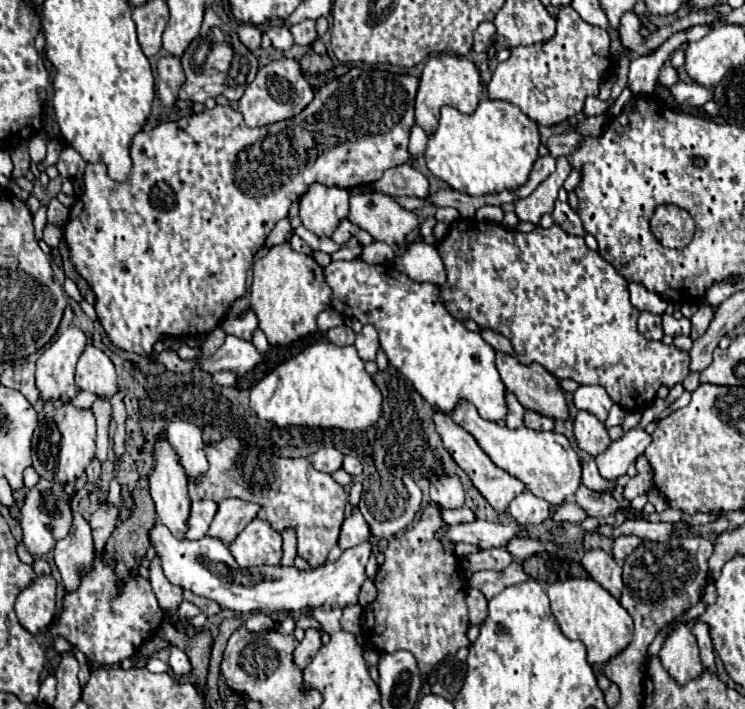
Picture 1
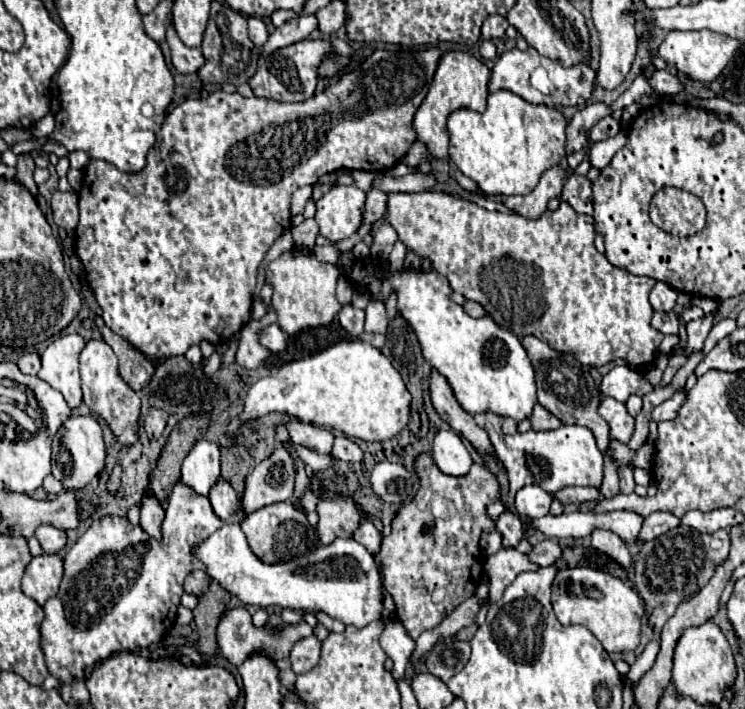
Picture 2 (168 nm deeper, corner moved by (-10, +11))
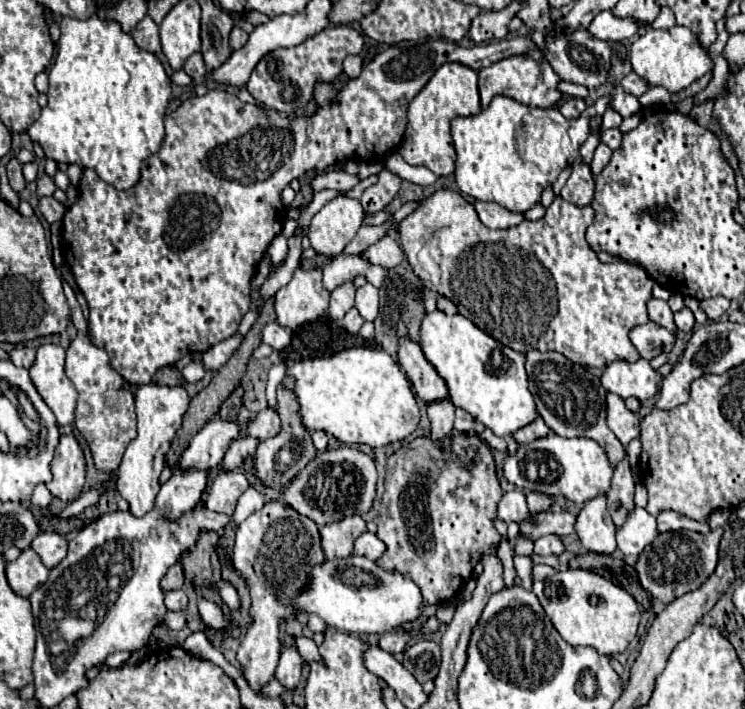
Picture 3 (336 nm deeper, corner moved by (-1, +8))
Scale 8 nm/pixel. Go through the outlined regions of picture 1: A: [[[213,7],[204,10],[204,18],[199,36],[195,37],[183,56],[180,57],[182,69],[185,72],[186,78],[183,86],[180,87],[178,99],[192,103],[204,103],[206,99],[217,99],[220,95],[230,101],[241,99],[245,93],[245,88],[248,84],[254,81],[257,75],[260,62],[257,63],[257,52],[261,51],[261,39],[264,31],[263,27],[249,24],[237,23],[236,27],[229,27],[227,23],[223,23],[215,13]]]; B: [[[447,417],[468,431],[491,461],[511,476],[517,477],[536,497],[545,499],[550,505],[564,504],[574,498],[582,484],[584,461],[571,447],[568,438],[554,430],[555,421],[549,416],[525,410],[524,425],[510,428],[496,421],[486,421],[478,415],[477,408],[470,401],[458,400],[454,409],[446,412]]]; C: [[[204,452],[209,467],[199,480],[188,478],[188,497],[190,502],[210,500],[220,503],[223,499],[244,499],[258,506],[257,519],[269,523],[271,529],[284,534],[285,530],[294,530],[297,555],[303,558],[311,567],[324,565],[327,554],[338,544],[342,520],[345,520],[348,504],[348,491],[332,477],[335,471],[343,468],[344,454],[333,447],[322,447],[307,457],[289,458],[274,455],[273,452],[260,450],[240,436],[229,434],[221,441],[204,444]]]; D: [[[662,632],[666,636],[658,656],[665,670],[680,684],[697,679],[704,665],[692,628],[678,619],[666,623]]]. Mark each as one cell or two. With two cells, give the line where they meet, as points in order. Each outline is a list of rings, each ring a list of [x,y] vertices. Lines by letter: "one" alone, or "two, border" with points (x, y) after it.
A: two, border (235, 27), (238, 38), (251, 51), (256, 53)
B: two, border (524, 425), (537, 430), (553, 430)
C: two, border (309, 458), (317, 470), (331, 474)
D: one

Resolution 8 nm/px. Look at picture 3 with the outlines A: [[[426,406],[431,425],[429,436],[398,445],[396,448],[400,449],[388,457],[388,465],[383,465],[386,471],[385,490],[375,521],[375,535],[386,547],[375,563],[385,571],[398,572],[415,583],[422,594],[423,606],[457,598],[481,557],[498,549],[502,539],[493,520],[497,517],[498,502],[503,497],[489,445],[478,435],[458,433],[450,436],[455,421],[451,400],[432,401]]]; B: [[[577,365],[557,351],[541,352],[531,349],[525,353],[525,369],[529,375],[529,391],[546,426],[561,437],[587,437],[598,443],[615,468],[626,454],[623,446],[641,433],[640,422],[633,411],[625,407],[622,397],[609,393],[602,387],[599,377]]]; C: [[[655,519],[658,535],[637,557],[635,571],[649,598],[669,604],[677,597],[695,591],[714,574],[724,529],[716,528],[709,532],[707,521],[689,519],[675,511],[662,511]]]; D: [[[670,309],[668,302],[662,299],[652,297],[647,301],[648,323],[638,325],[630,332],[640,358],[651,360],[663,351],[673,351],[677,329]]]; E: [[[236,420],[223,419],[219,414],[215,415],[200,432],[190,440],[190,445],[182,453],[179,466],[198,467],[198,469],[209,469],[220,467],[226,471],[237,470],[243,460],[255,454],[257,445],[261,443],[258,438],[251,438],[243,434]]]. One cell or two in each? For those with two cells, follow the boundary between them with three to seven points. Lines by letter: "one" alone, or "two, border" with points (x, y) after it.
A: two, border (429, 435), (431, 439), (440, 443), (449, 436)
B: two, border (607, 392), (605, 396), (605, 423), (623, 445)
C: two, border (709, 532), (703, 534), (693, 530), (681, 529), (660, 532), (658, 534)
D: two, border (649, 320), (651, 319), (674, 332)
E: two, border (243, 434), (227, 449), (220, 466)

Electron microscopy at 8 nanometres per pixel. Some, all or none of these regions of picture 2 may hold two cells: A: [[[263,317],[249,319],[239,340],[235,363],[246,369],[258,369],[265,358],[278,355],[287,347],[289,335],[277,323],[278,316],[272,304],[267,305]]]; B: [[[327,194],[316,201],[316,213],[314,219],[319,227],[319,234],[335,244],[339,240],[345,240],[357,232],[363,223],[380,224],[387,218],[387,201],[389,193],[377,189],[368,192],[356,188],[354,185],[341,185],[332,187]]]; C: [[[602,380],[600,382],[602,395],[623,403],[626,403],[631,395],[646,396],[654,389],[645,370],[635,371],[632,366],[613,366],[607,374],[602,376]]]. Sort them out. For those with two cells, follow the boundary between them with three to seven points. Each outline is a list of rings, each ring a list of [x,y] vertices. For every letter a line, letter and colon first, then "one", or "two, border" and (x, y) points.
A: two, border (275, 323), (270, 323), (259, 333), (259, 340), (273, 354)
B: two, border (366, 192), (362, 213), (362, 220), (364, 222)
C: one

